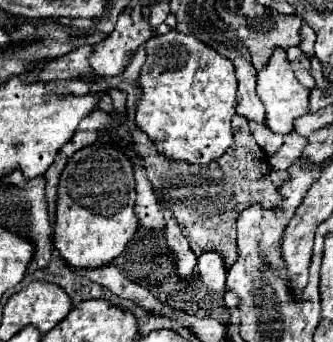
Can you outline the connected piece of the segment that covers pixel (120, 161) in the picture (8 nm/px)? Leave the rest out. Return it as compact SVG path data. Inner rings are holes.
M94 142L78 150L58 182L54 248L74 268L102 268L118 258L138 230L132 162L120 148Z

